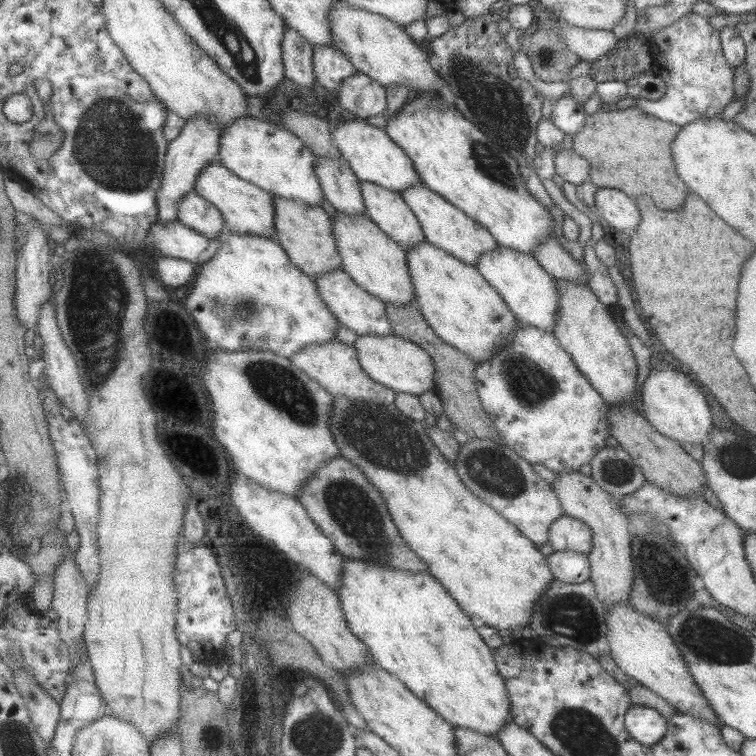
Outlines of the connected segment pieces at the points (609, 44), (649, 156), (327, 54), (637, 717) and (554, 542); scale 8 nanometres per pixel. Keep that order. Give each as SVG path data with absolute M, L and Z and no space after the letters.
M568 24L564 25L562 40L582 60L589 62L610 52L619 41L612 30L588 30Z
M636 106L626 109L612 108L605 112L602 108L594 115L587 116L582 131L572 136L573 150L589 162L591 169L589 181L599 187L615 188L636 200L642 194L648 194L662 210L676 210L684 204L690 192L686 184L678 177L676 163L672 157L671 145L676 136L681 132L681 127L676 124L659 120L654 116L645 114Z
M315 46L316 73L319 82L332 90L335 95L340 92L344 82L359 74L360 70L348 55L336 46Z
M633 704L625 714L625 728L640 744L648 747L664 738L668 732L667 720L654 708Z
M564 515L552 522L548 541L555 551L572 550L588 555L592 550L592 531L585 522Z

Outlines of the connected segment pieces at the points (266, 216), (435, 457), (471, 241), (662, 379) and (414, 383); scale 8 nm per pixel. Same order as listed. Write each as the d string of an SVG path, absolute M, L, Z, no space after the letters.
M217 161L212 167L206 168L200 176L196 191L213 202L222 210L226 217L227 228L236 234L260 234L267 238L277 239L278 211L276 211L276 195L267 189L244 180L222 162Z
M336 397L332 408L332 428L342 456L360 465L366 475L384 493L390 511L412 548L430 565L432 576L448 589L464 612L481 618L494 629L516 631L531 624L533 608L554 580L546 556L524 536L516 525L508 522L487 501L480 500L463 483L455 465L447 459L432 440L423 422L404 414L397 405L376 404Z
M424 182L423 184L414 186L414 188L404 190L403 195L408 204L412 205L415 213L419 216L426 231L428 241L437 248L450 253L452 256L459 257L466 264L476 266L476 262L478 262L480 256L485 253L492 253L499 246L492 233L487 228L484 228L479 221L462 212L460 208L456 208L450 201L444 200L443 196L434 192Z
M670 364L653 366L642 388L644 415L660 434L676 440L676 442L701 444L708 438L714 428L712 412L698 384L692 382L686 374L674 370Z
M368 334L368 336L359 335L355 345L360 351L360 361L364 369L374 380L380 381L398 393L406 392L420 397L426 392L435 390L436 367L432 363L432 353L422 345L416 344L416 341L396 334L392 336Z

